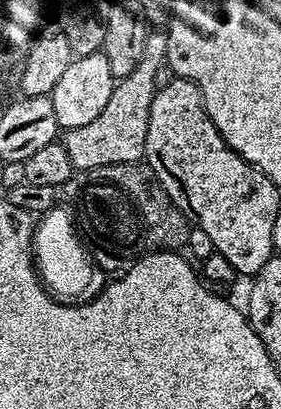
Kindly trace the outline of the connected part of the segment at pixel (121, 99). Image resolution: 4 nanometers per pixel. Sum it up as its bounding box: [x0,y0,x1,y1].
[60,30,168,174]

